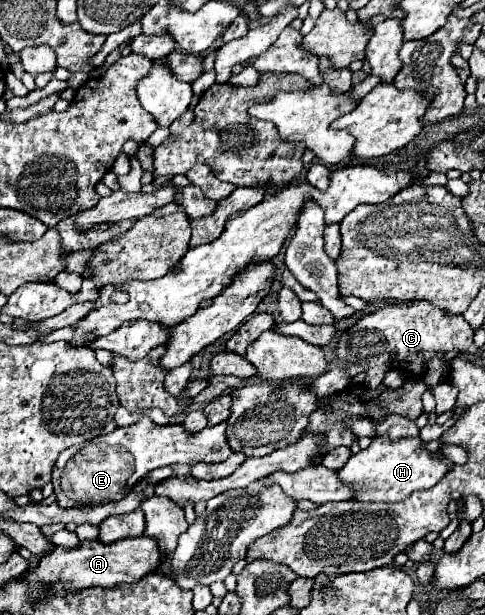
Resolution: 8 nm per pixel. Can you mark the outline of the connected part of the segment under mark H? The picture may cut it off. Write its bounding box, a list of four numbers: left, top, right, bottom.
[337,436,453,502]

